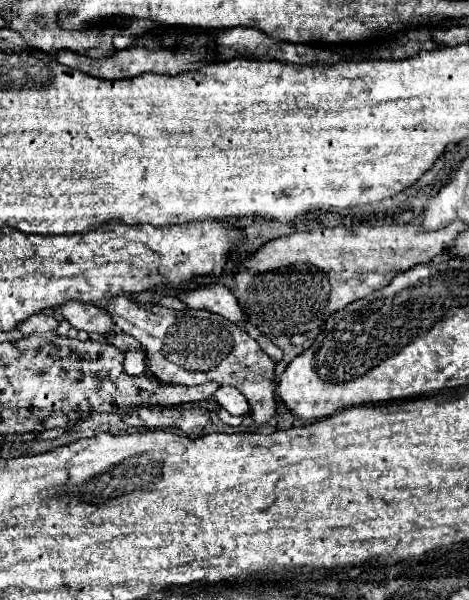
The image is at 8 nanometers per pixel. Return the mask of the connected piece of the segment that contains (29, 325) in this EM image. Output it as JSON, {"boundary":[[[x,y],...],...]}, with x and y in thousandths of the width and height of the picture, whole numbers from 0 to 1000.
{"boundary":[[[79,522],[75,528],[62,528],[58,535],[49,535],[49,542],[41,542],[41,552],[49,558],[66,558],[66,555],[122,555],[126,535],[109,525],[96,522]]]}

